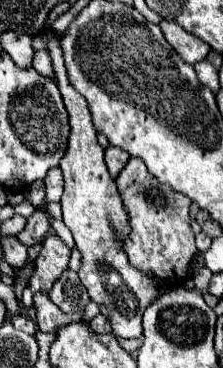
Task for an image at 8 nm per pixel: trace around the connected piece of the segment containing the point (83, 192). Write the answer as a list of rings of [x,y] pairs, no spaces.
[[[50,38],[44,50],[52,60],[56,84],[60,88],[70,118],[70,140],[66,154],[60,160],[60,168],[64,172],[64,194],[60,204],[64,224],[72,232],[76,248],[82,252],[82,266],[78,270],[78,276],[80,282],[86,286],[90,298],[100,304],[102,314],[112,322],[112,334],[120,338],[138,338],[142,336],[142,312],[158,294],[162,294],[162,288],[170,286],[162,284],[160,280],[154,280],[152,276],[138,274],[136,268],[130,268],[126,254],[120,250],[120,238],[124,238],[130,232],[128,216],[122,208],[116,184],[104,164],[104,148],[96,140],[96,130],[92,126],[88,104],[84,96],[78,94],[68,82],[60,38]]]

